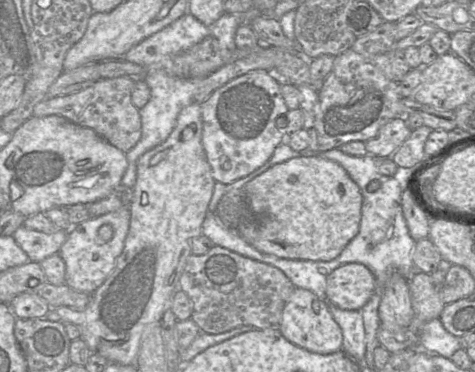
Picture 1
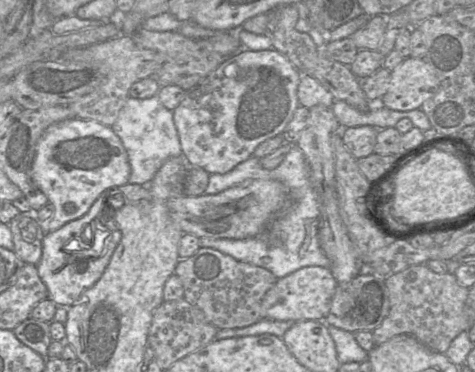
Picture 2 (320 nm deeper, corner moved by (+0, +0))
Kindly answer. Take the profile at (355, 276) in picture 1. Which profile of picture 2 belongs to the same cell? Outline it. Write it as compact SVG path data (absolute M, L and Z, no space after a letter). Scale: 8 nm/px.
M307 266L277 279L262 299L262 317L279 321L324 320L338 287L329 268Z

